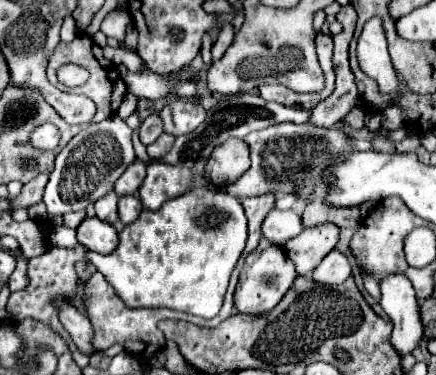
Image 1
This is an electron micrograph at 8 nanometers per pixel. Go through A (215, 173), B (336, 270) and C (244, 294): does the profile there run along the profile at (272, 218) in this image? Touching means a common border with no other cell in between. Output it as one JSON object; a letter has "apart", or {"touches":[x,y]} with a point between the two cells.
{"A":"apart","B":"apart","C":{"touches":[272,242]}}

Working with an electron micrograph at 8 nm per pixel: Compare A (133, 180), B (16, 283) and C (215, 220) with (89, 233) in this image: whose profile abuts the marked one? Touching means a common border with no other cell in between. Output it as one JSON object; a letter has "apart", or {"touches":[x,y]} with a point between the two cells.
{"A":"apart","B":"apart","C":{"touches":[112,250]}}

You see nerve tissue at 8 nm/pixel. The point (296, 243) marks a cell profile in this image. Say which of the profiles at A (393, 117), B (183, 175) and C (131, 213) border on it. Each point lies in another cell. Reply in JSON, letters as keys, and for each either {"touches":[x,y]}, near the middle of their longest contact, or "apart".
{"A":"apart","B":"apart","C":"apart"}

